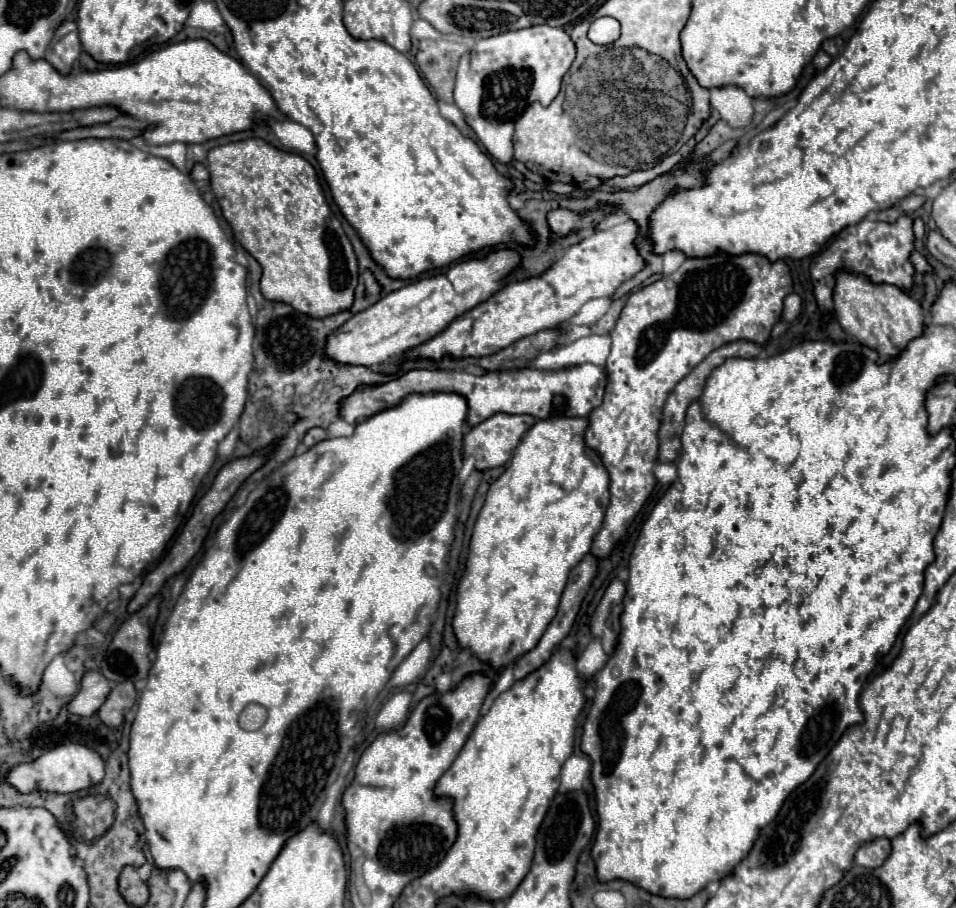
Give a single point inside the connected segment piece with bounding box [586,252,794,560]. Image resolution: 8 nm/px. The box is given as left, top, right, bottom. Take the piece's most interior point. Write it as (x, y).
(665, 329)

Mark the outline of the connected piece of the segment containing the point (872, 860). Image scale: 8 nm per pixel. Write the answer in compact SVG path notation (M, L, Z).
M876 838L870 842L864 842L856 854L854 862L864 868L878 868L890 854L890 840L888 838Z

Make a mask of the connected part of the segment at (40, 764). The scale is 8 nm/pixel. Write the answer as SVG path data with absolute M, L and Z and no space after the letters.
M82 744L56 746L56 748L48 750L46 754L42 754L38 760L12 768L12 772L6 776L6 780L20 792L32 792L38 788L38 790L60 792L60 794L92 788L92 786L100 784L102 778L104 778L104 760L100 758L100 754L92 752L90 748L86 748Z

